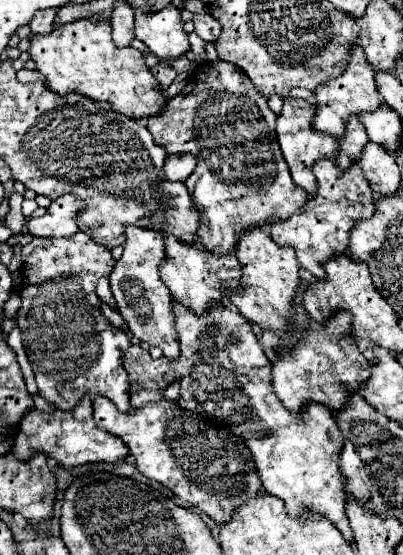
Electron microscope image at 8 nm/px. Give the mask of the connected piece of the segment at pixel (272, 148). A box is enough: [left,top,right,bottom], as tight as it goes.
[147,62,309,256]

